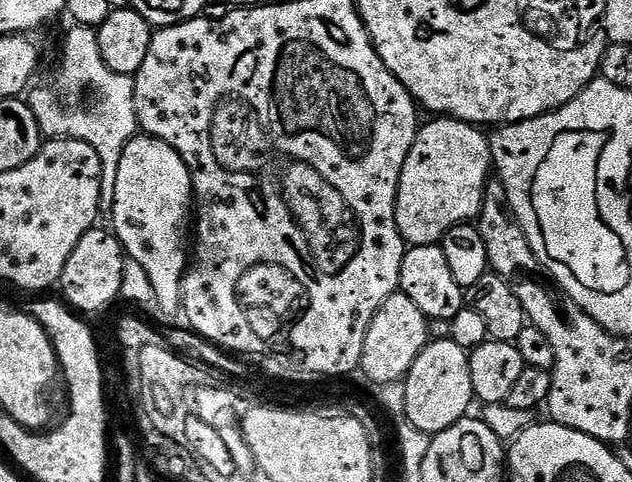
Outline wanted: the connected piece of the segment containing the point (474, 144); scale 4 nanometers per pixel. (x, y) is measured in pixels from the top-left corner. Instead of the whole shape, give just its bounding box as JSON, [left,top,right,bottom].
[395,116,494,246]

